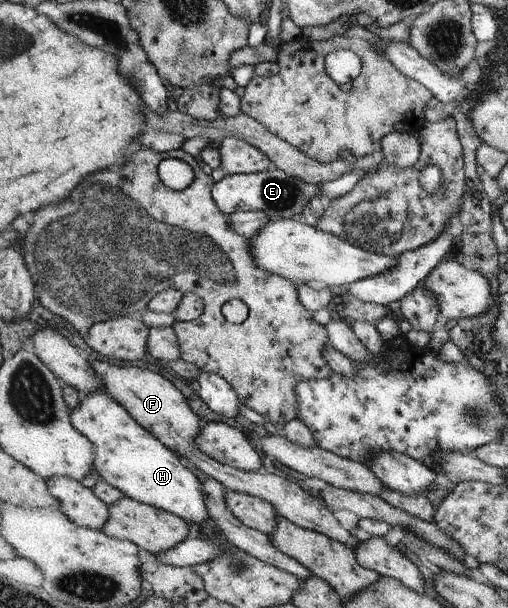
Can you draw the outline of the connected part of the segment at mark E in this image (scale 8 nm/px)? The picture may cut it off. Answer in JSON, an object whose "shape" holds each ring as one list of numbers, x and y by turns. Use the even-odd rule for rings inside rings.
{"shape":[[271,167,259,173,226,174,215,182,212,197,217,208,226,215,237,211,257,211,268,213,270,219,299,220,309,201,315,196,322,196,323,187,321,184,303,182,297,176,289,176,283,170]]}

